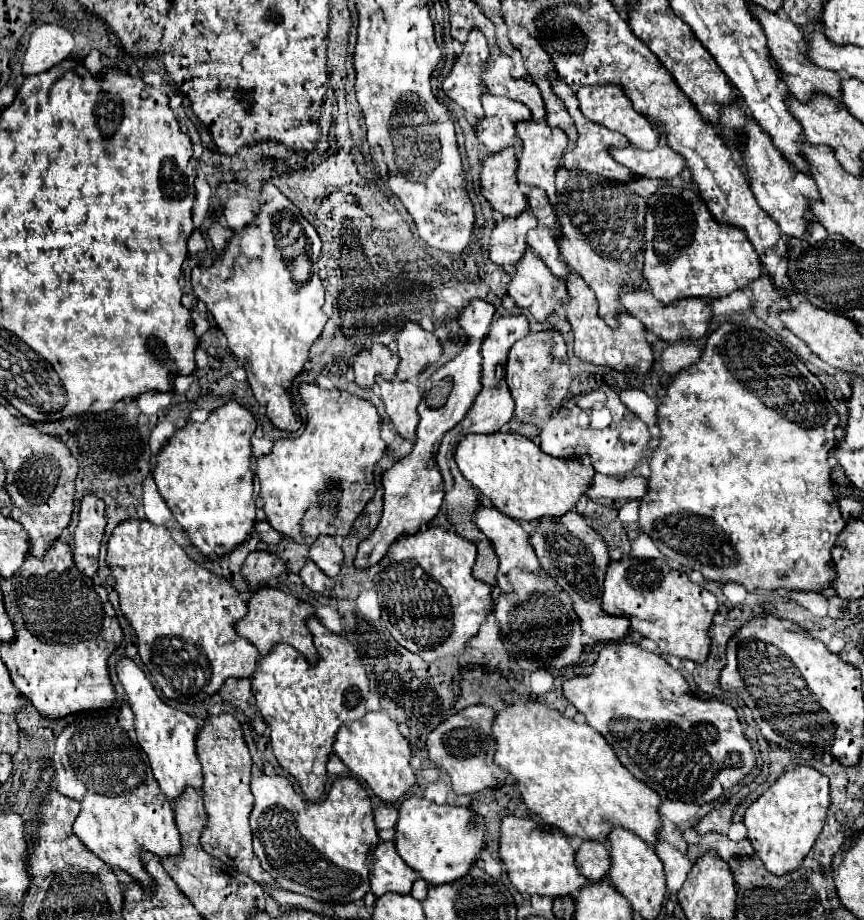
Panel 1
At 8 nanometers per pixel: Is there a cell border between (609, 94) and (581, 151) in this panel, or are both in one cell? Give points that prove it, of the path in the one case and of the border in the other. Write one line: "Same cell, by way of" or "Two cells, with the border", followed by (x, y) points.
Two cells, with the border (576, 93), (581, 113), (589, 121), (600, 123), (602, 126), (607, 127), (607, 129), (625, 136), (626, 140), (628, 140), (628, 146)

